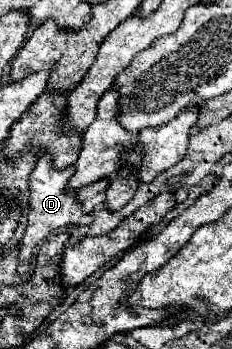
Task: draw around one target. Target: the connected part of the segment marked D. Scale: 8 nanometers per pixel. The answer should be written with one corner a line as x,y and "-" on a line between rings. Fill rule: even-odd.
43,153
37,161
37,167
31,173
31,197
29,197
29,215
27,215
27,229
21,239
21,249
19,249
19,273
27,273
33,257
33,249
37,247
39,241
49,237
53,231
67,227
67,225
89,225
93,213
83,213
81,201
75,197
75,191
69,191
69,177
75,173
75,167
65,167
65,169
55,169
51,163
51,155

